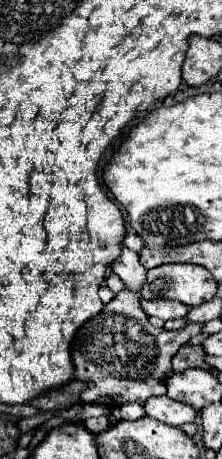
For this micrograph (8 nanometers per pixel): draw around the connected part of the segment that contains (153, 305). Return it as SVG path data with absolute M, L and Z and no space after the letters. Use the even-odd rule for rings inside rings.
M141 300L141 306L147 316L157 316L161 320L173 320L173 318L185 318L189 308L179 302L171 300Z

